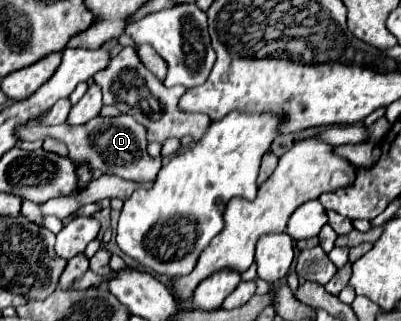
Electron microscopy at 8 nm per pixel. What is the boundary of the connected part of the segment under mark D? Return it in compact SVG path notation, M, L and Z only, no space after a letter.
M120 113L116 117L98 115L96 119L90 119L88 123L80 125L80 127L72 127L66 121L60 125L42 125L42 123L34 121L28 127L22 127L18 131L18 137L22 141L54 137L54 139L66 143L68 157L76 165L86 165L86 167L90 167L90 171L100 171L100 173L116 175L116 177L130 179L130 181L144 181L144 183L154 181L162 167L160 157L148 155L148 149L146 149L148 139L146 139L144 127L140 127L140 123L136 123L136 119L132 119L132 115L124 115L124 113Z

